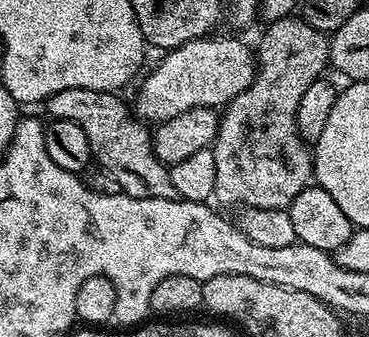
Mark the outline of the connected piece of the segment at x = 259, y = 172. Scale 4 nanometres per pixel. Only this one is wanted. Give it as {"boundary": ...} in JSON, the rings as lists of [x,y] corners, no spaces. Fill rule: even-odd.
{"boundary":[[[291,16],[269,23],[256,45],[254,82],[227,102],[218,119],[218,135],[212,147],[216,156],[216,188],[214,198],[226,206],[260,210],[284,210],[300,196],[305,186],[311,185],[314,159],[311,147],[300,136],[296,124],[296,108],[304,97],[308,84],[323,77],[330,61],[330,40],[321,30],[312,28],[301,17]]]}

